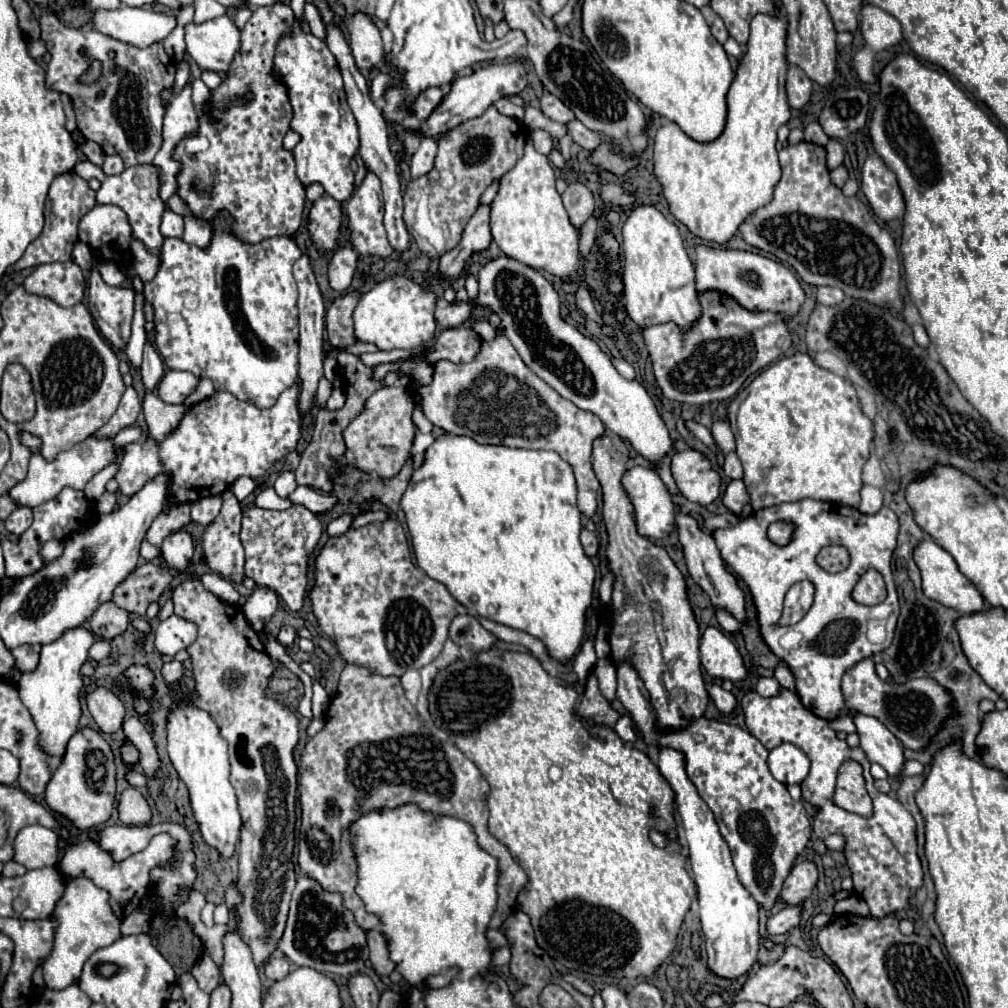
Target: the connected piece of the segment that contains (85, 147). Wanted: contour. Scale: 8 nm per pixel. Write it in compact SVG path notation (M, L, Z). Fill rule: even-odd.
M86 140L80 148L82 148L82 152L88 156L88 160L92 160L92 162L98 164L98 166L102 166L102 162L104 162L104 152L102 152L102 148L100 148L96 142Z

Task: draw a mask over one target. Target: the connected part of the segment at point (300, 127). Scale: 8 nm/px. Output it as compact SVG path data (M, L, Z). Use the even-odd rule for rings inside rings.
M296 18L292 30L280 38L274 56L274 74L288 88L288 100L294 112L290 128L300 134L300 142L292 150L300 182L304 186L318 182L338 202L346 202L354 192L350 160L360 148L356 118L348 108L336 58L326 42L302 30L302 18Z

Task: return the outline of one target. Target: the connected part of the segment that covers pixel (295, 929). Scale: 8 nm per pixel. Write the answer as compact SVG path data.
M300 876L292 894L290 914L278 950L296 966L308 966L324 974L338 974L350 978L364 970L368 960L368 946L364 930L354 922L350 910L342 906L340 894L330 894L308 876Z

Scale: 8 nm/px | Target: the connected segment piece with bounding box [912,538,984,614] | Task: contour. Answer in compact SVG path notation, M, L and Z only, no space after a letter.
M924 538L922 542L918 542L918 546L914 548L912 554L914 554L916 566L920 568L922 592L930 600L936 600L948 608L954 608L960 614L974 614L974 612L980 612L984 608L982 594L976 590L976 586L964 574L960 574L954 558L944 548L940 548L932 538Z

